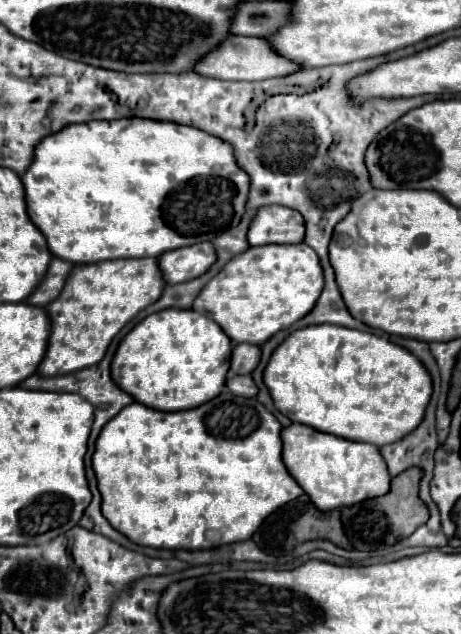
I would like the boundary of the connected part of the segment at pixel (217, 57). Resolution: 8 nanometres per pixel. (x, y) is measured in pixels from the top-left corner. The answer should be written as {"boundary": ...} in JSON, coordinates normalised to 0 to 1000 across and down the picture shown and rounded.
{"boundary":[[[501,57],[484,73],[449,85],[423,110],[440,120],[475,123],[475,126],[536,126],[536,129],[557,129],[557,126],[584,126],[584,123],[610,123],[623,117],[649,114],[657,104],[627,98],[627,91],[614,91],[610,85],[597,85],[588,79],[588,69],[570,60],[536,60],[536,57]]]}

